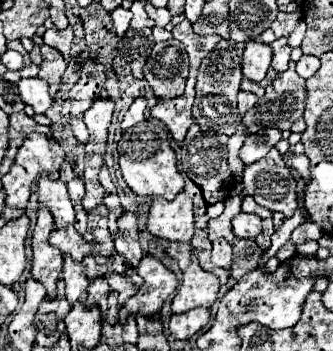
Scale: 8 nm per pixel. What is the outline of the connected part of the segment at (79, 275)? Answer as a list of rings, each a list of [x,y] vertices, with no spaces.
[[[64,256],[64,272],[62,272],[62,278],[64,278],[64,284],[66,284],[66,298],[70,304],[74,302],[86,302],[88,298],[88,284],[90,280],[86,278],[86,268],[84,264],[80,262],[74,262],[70,256]]]

